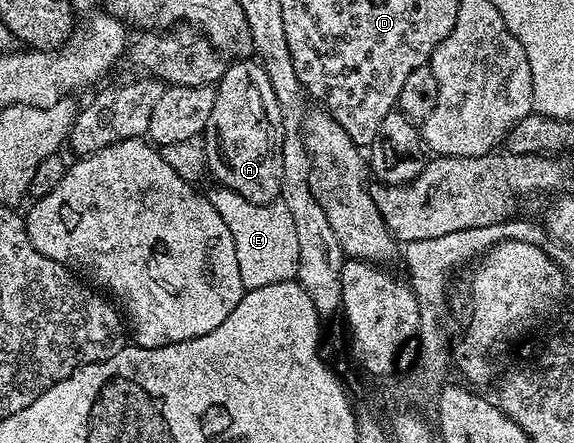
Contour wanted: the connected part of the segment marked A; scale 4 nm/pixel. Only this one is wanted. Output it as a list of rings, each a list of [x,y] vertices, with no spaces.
[[[244,57],[239,61],[229,62],[223,77],[215,84],[214,110],[210,113],[210,121],[206,121],[202,136],[204,157],[207,170],[216,178],[214,180],[219,186],[241,194],[246,201],[272,203],[280,199],[282,185],[282,113],[278,109],[278,97],[274,97],[274,89],[270,77],[264,71],[263,63],[251,63],[250,60],[251,58]]]

